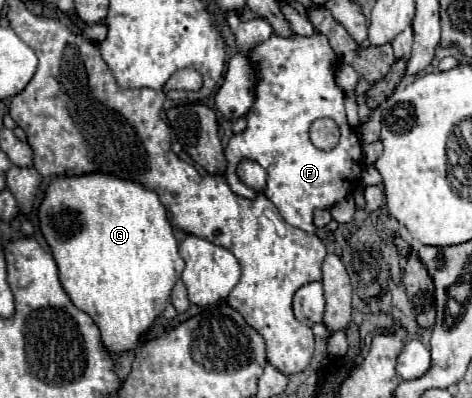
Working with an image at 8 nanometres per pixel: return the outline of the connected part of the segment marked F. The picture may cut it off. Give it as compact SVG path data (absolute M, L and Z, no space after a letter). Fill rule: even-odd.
M317 32L311 38L293 36L289 40L271 36L251 52L251 58L259 66L255 106L245 116L247 128L241 134L235 134L225 148L229 162L225 180L235 194L255 198L257 192L245 186L237 176L237 166L243 160L261 164L267 170L263 194L277 206L283 220L307 234L315 234L315 210L329 210L345 200L363 172L361 142L347 124L343 90L335 84L335 68L331 64L335 54L327 38ZM317 118L333 118L341 128L341 140L331 152L315 148L309 140L309 126Z

